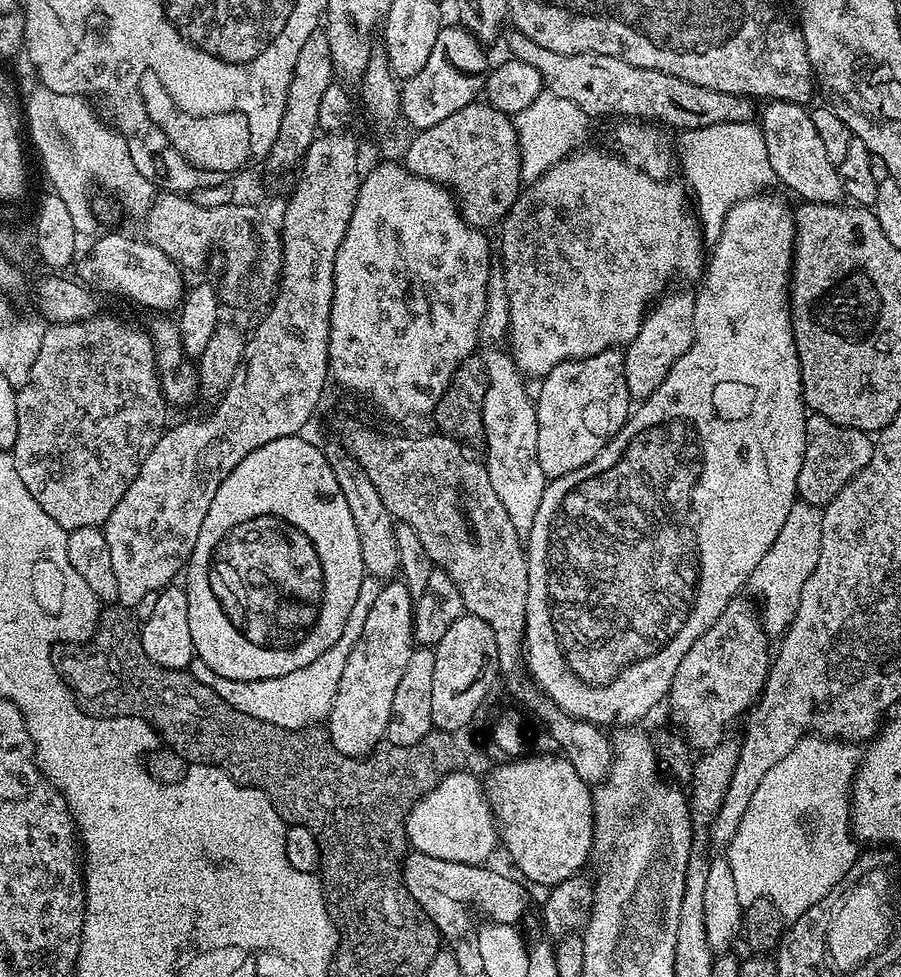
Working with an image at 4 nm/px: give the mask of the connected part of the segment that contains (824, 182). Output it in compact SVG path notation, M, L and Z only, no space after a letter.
M768 102L763 105L762 131L766 142L766 154L770 154L770 166L776 180L784 183L801 201L809 204L839 204L845 199L844 184L840 181L838 166L830 162L826 149L814 130L811 111L803 104Z

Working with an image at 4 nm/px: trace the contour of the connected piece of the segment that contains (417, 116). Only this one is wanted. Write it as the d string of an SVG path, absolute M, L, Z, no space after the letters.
M441 27L438 38L434 42L434 50L430 50L430 59L418 74L407 77L400 89L400 111L403 119L408 119L413 124L413 129L429 128L442 118L450 118L454 110L462 110L462 106L473 103L472 80L464 73L460 64L452 64L448 52L472 52L478 45L477 37L473 36L467 28Z

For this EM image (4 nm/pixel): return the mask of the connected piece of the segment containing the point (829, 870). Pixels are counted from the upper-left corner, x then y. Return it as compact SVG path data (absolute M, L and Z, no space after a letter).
M809 736L800 740L798 746L794 746L794 750L790 750L790 754L786 754L786 758L782 758L782 762L778 762L778 766L770 766L770 771L763 776L762 782L758 782L758 790L754 790L754 798L750 798L750 806L746 810L738 830L727 845L729 848L726 849L730 870L734 870L734 883L738 885L741 901L756 902L761 898L767 898L775 908L780 910L781 917L795 918L805 914L806 910L810 910L810 906L814 906L814 902L825 897L833 886L842 882L844 876L855 869L858 844L850 831L850 789L858 764L854 756L852 760L852 752L848 748L851 747L844 742L833 742L828 738Z

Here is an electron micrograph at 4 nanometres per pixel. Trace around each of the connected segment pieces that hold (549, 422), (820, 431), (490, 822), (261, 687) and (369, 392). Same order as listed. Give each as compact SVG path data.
M608 348L581 360L567 360L539 381L540 397L535 397L536 417L538 418L538 466L542 466L545 481L551 482L586 466L620 433L630 415L630 397L624 373L624 352Z
M819 414L809 415L806 422L806 450L796 487L799 499L817 506L829 504L867 466L873 447L874 440L869 433L838 426L830 422L830 418Z
M461 770L443 776L438 786L408 811L404 828L408 831L408 843L415 851L446 862L483 865L496 844L498 848L498 828L485 789L470 773Z
M366 576L358 592L357 601L350 609L350 618L346 618L346 626L342 626L342 634L326 654L318 654L310 666L302 670L294 670L290 674L282 674L278 678L265 680L225 680L222 688L225 693L241 692L243 703L256 714L272 714L280 712L279 723L285 726L316 726L327 721L334 698L338 694L338 682L342 682L342 669L346 666L346 658L354 645L362 638L362 626L366 626L366 616L370 612L374 599L380 593L380 584L375 577Z
M388 158L383 161L377 168L367 169L366 175L361 179L360 189L358 190L358 198L354 206L354 214L348 223L346 234L342 238L342 246L338 246L338 254L334 258L334 298L332 299L332 309L330 310L330 318L328 319L328 367L330 376L333 381L347 382L353 388L362 390L362 394L372 403L377 404L382 411L388 416L424 416L435 413L438 402L442 398L442 394L446 390L446 386L452 381L452 376L458 370L458 366L467 356L473 355L477 351L476 339L480 336L480 323L484 320L484 311L488 308L488 279L492 276L492 260L488 257L488 240L476 228L471 228L464 221L464 216L460 213L460 208L456 205L457 197L445 185L436 183L435 180L427 180L425 176L416 176L403 163L397 162L395 159Z

